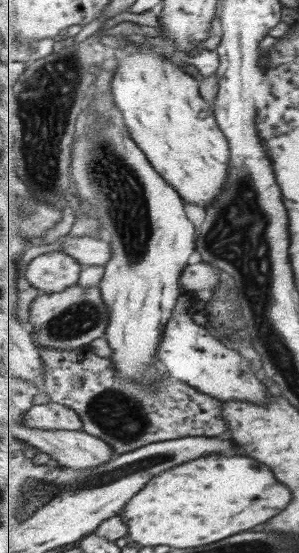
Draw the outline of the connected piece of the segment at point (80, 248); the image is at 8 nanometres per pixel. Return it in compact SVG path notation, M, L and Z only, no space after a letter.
M106 236L98 239L92 237L66 238L60 250L76 258L83 266L106 267L113 255L113 248Z

